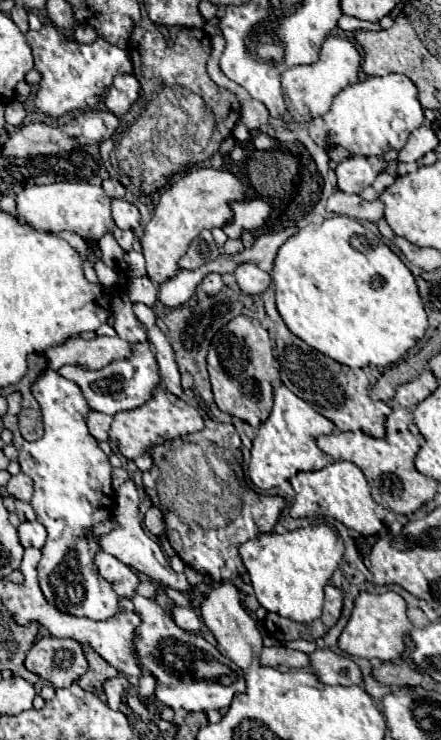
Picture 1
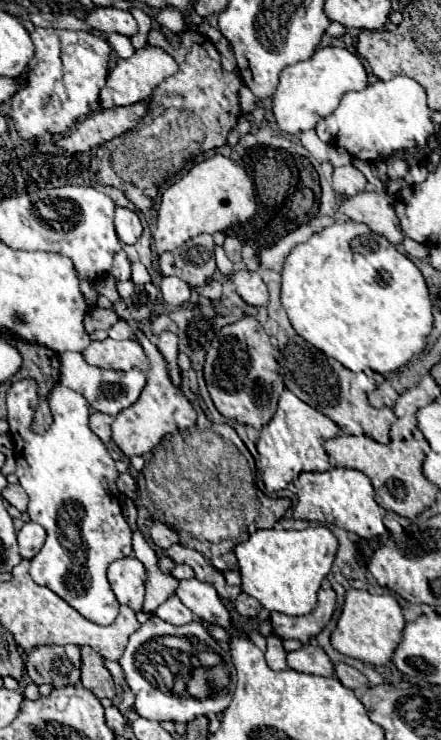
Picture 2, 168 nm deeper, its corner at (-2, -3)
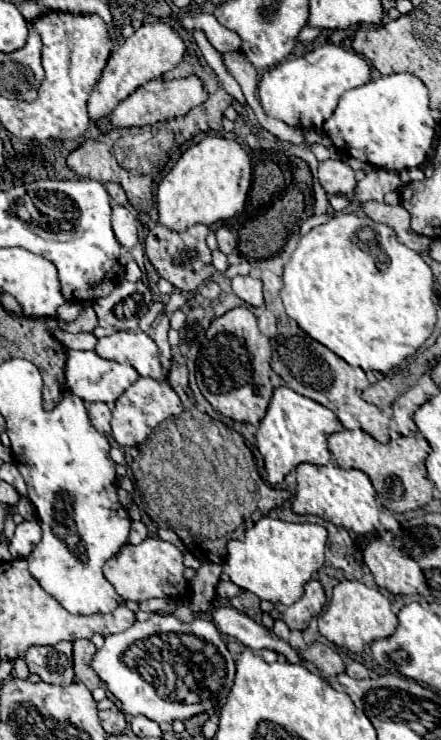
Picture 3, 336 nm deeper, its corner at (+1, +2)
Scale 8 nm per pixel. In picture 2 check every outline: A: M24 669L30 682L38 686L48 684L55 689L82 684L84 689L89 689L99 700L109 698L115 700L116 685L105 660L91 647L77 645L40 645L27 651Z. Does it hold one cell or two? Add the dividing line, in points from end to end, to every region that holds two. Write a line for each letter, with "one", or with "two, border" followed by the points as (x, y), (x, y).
A: two, border (80, 648), (80, 666), (80, 683)

